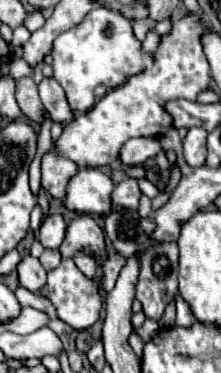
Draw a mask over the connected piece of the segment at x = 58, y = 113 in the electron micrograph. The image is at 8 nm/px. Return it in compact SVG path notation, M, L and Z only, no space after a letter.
M43 78L41 80L41 84L39 84L39 96L41 96L43 106L51 114L53 122L67 124L67 122L73 120L73 112L71 112L69 104L67 104L65 92L63 92L63 88L59 86L59 82L55 78Z

